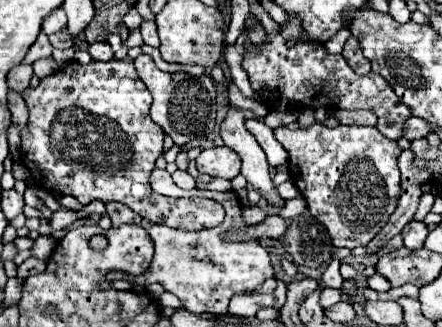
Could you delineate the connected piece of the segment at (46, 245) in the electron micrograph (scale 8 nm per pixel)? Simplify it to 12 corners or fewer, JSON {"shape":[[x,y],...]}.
{"shape":[[39,235],[33,245],[33,255],[43,261],[53,253],[55,241],[51,235]]}

